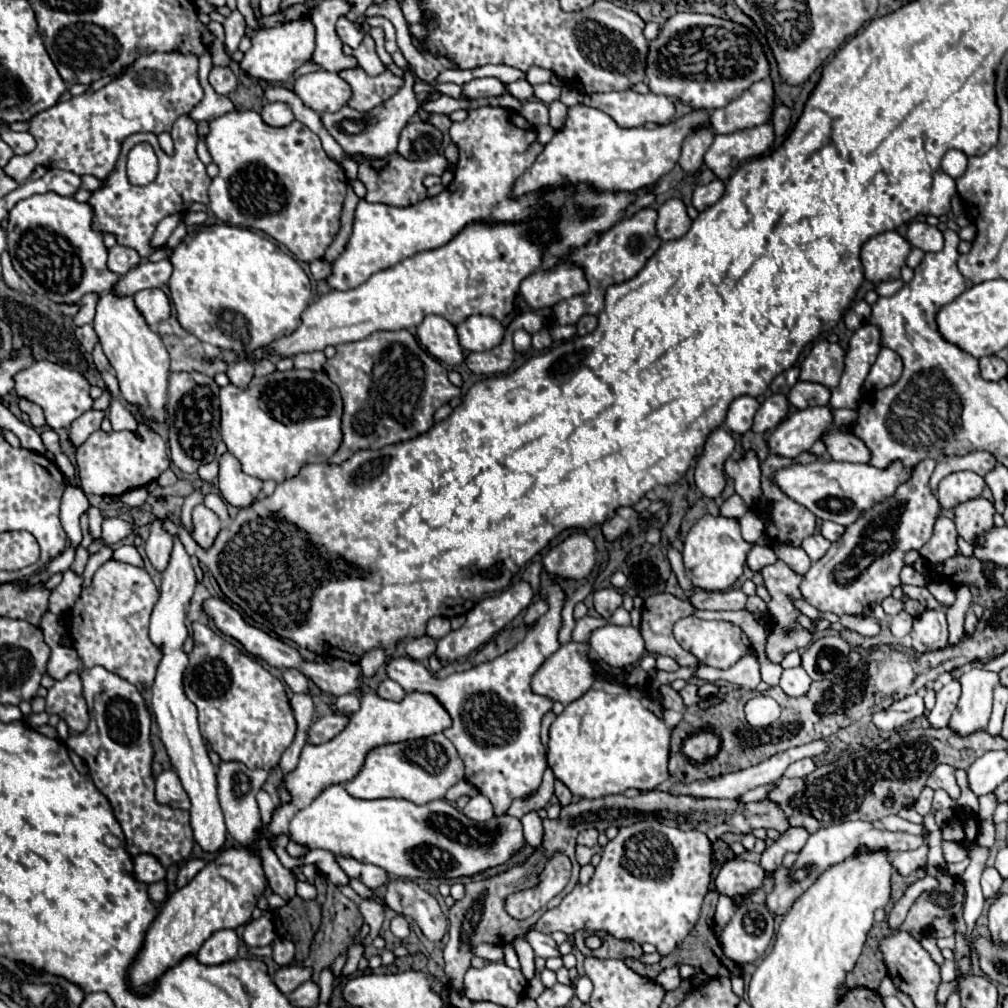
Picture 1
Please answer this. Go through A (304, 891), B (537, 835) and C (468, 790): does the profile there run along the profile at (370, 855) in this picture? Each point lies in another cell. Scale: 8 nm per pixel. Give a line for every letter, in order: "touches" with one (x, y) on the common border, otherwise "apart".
A: apart
B: touches (522, 829)
C: touches (449, 801)

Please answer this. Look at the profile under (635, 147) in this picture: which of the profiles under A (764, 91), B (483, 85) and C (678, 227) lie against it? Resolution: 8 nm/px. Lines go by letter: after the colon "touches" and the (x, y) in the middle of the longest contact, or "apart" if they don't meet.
A: touches (709, 119)
B: apart
C: apart

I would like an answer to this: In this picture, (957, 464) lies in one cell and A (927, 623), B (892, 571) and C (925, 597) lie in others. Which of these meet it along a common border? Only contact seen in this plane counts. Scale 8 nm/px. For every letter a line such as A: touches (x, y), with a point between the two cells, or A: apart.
A: apart
B: touches (929, 480)
C: apart

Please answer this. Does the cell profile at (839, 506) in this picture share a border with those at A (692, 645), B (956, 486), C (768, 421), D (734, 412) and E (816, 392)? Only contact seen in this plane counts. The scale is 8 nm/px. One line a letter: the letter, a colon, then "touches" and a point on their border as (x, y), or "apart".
A: apart
B: apart
C: apart
D: apart
E: apart

